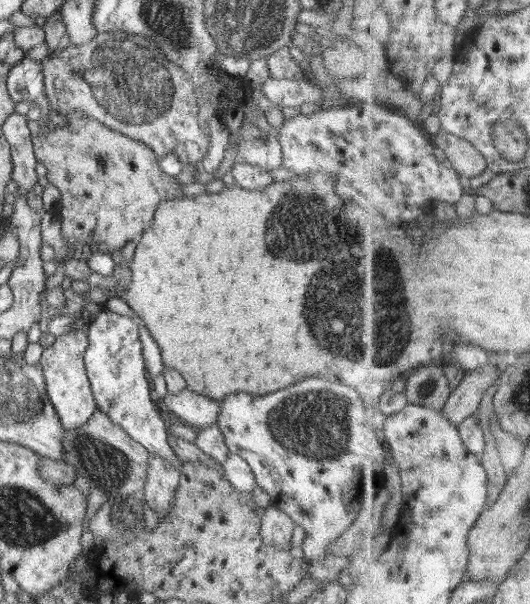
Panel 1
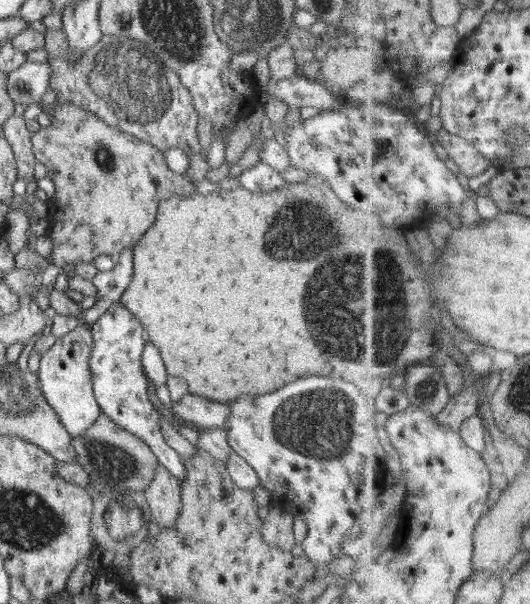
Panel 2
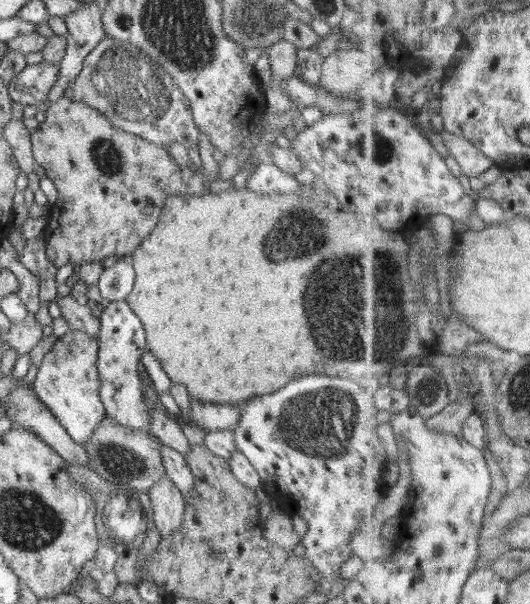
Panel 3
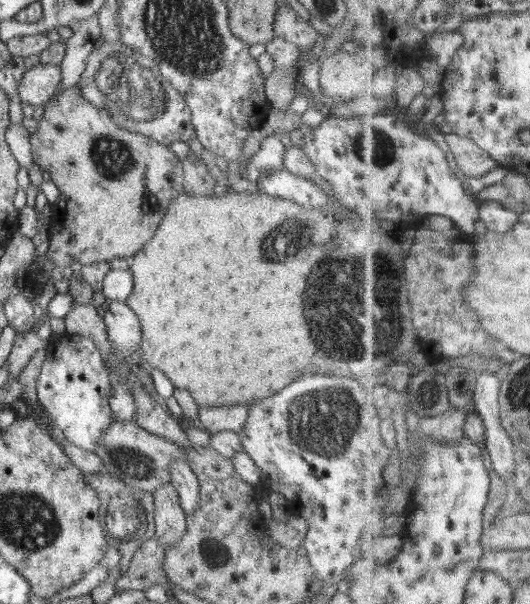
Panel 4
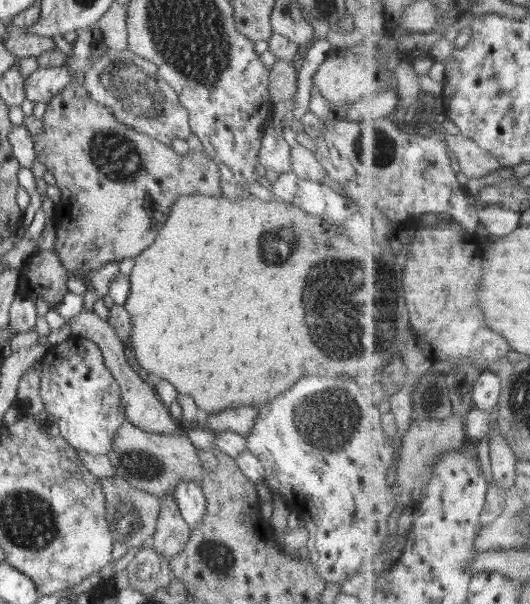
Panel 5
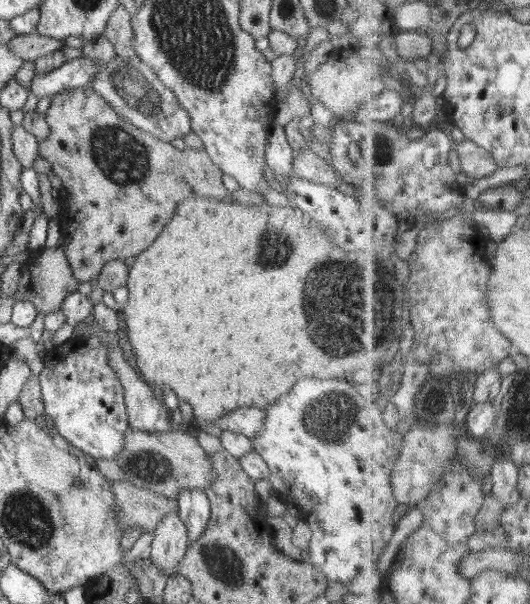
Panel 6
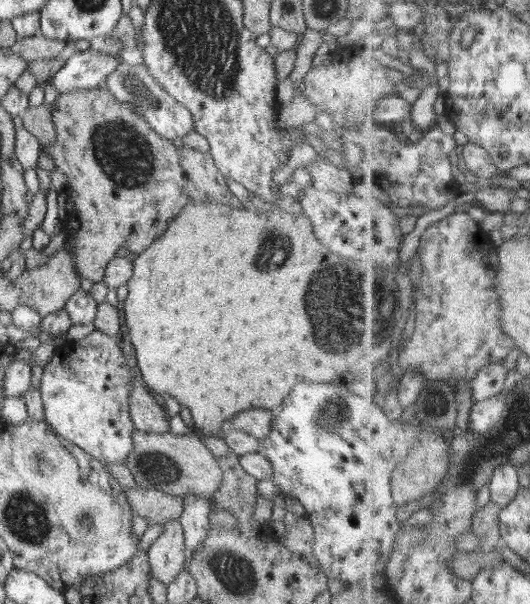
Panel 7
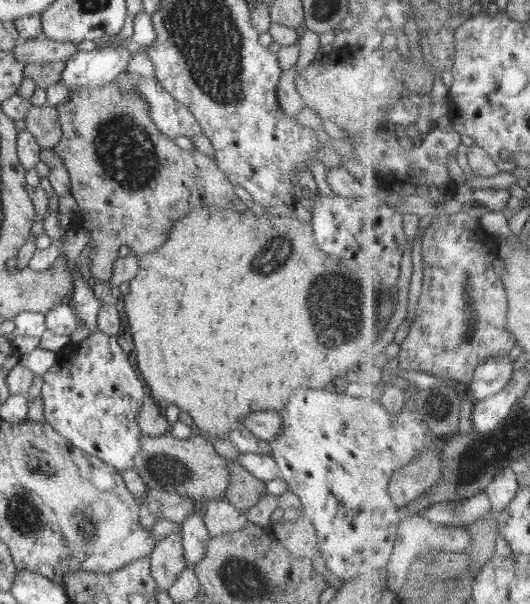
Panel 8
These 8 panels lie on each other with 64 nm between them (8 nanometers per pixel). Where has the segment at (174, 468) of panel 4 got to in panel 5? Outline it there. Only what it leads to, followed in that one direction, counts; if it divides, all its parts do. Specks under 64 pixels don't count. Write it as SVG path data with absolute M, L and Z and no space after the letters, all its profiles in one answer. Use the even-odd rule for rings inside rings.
M181 480L176 485L173 496L189 531L203 522L207 513L207 502L200 484L191 480Z

